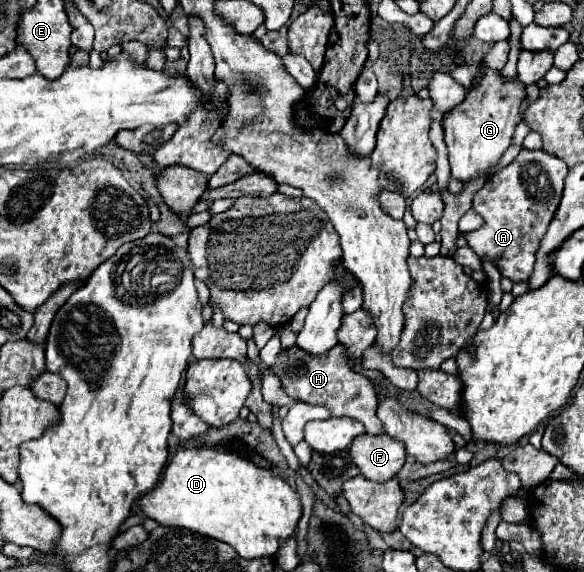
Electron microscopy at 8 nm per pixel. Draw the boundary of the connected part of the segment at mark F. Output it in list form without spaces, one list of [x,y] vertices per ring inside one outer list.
[[[365,434],[355,438],[349,454],[357,464],[359,472],[373,482],[387,482],[395,478],[407,458],[405,446],[387,434]]]

